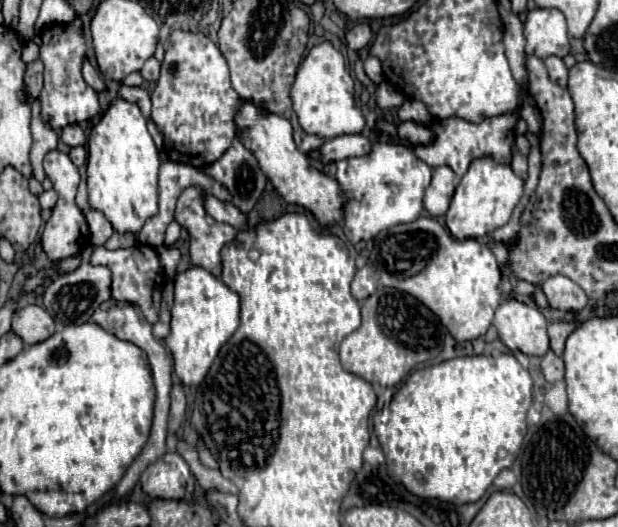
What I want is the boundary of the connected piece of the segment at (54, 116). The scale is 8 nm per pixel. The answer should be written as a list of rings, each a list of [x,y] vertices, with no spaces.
[[[76,18],[70,24],[44,26],[40,32],[42,36],[40,60],[44,62],[44,88],[40,92],[40,102],[42,102],[40,116],[54,130],[62,130],[68,124],[84,122],[96,116],[100,110],[96,90],[84,82],[82,72],[80,72],[82,60],[86,56],[86,42],[80,34],[80,28],[82,28],[82,22],[80,18]]]

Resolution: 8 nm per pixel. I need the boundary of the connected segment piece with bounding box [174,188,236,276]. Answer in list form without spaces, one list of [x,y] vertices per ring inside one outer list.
[[[186,188],[176,204],[176,212],[174,212],[174,220],[188,230],[190,234],[190,260],[196,266],[206,268],[208,272],[212,272],[214,276],[220,274],[220,250],[224,244],[232,242],[236,236],[236,230],[228,224],[216,222],[212,220],[212,216],[208,216],[208,212],[204,212],[204,190],[202,188]]]

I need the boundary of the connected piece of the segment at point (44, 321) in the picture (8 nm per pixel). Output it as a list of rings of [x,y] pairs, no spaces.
[[[26,306],[14,312],[12,332],[32,346],[54,334],[54,320],[42,306]]]

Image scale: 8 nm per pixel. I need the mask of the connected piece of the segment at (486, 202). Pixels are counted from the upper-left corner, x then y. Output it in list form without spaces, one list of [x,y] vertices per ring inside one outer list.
[[[490,156],[476,158],[454,192],[450,210],[446,212],[446,226],[454,238],[486,238],[510,220],[522,196],[524,180],[518,174],[514,174],[510,164],[500,164]]]

